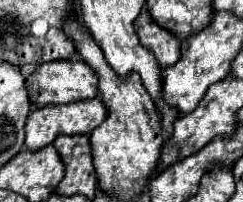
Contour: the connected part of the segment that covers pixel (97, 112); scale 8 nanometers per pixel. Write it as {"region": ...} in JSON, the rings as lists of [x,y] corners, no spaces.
{"region":[[[94,96],[90,100],[68,102],[62,106],[48,104],[44,108],[32,110],[28,120],[26,120],[26,148],[28,150],[40,150],[40,148],[52,144],[58,134],[90,134],[92,128],[102,124],[104,118],[106,118],[106,108],[98,96]]]}

